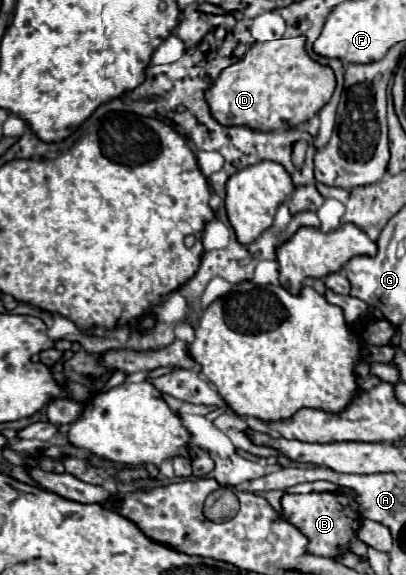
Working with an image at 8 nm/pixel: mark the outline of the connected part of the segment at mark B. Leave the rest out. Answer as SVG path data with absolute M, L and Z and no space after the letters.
M310 492L310 494L284 494L282 498L282 516L300 528L300 532L310 540L308 550L318 556L336 558L340 554L340 548L348 548L348 542L352 536L356 536L360 528L360 514L358 504L346 496L346 494L334 494L334 492Z

